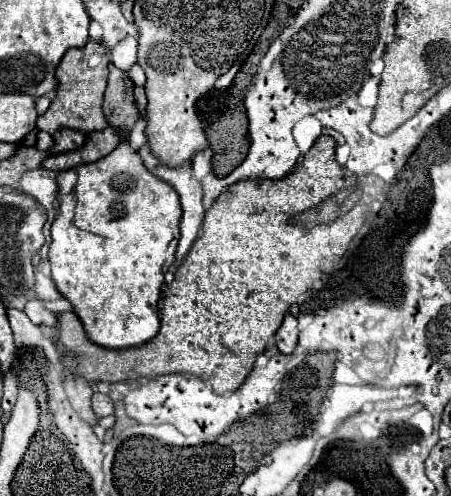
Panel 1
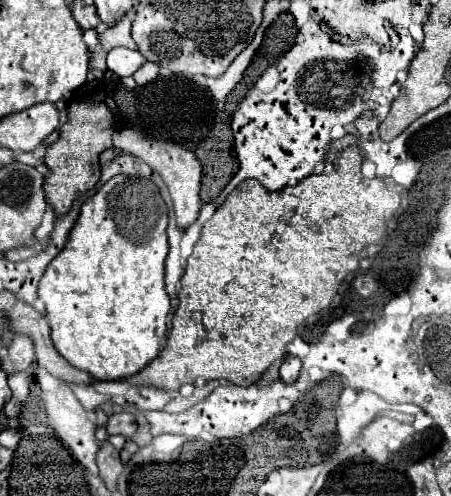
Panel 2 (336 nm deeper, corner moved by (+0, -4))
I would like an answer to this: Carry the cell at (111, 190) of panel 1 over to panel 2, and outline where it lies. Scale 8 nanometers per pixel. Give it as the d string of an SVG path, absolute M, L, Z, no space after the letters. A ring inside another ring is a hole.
M118 174L82 204L78 224L74 224L66 248L50 262L38 288L38 296L46 304L54 346L74 368L92 374L96 380L118 380L136 374L158 356L160 340L168 330L166 314L170 310L164 282L166 226L168 210L158 186L140 176Z

